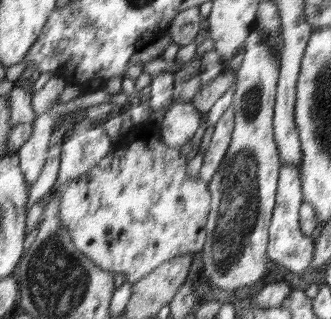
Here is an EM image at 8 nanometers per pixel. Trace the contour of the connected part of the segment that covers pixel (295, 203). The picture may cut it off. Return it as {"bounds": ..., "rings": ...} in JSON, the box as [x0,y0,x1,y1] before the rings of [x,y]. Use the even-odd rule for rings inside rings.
{"bounds":[267,165,315,273],"rings":[[[281,165],[277,182],[275,206],[269,224],[269,241],[267,244],[267,258],[272,262],[285,266],[295,273],[303,273],[309,269],[310,261],[315,249],[315,241],[311,236],[302,234],[299,225],[299,209],[303,202],[301,192],[301,176],[294,165]]]}

